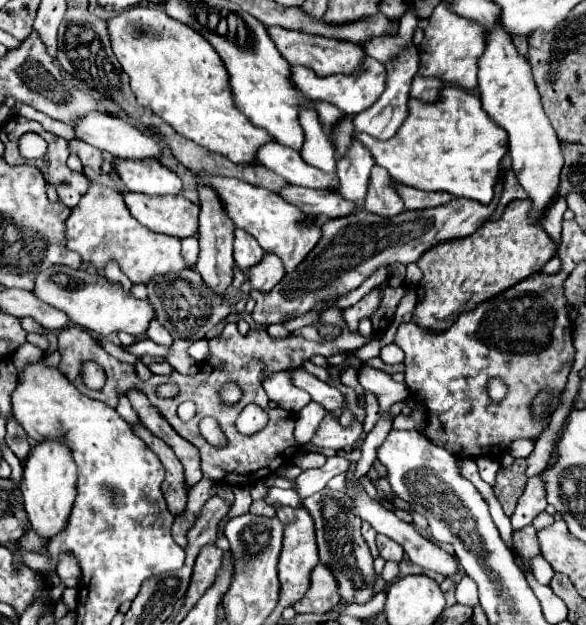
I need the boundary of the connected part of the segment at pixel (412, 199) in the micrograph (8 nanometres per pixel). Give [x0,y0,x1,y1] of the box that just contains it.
[395,183,451,209]

